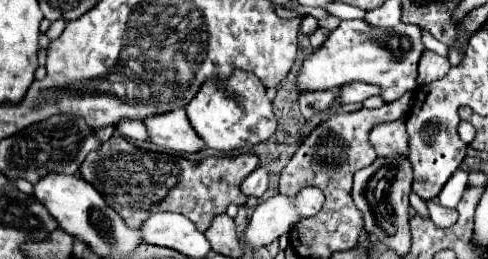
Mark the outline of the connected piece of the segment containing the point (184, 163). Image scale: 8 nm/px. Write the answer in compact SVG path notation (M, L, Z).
M113 136L87 156L81 164L81 176L95 186L133 230L139 230L153 212L177 212L187 216L199 232L205 232L215 216L225 214L229 204L245 204L247 196L239 186L255 168L257 156L253 154L209 156L201 162L191 162L179 156L147 152L129 144L123 136Z

